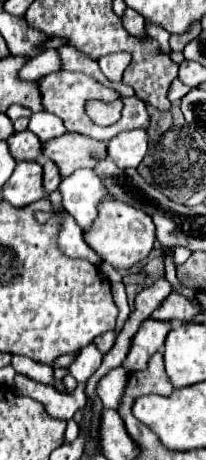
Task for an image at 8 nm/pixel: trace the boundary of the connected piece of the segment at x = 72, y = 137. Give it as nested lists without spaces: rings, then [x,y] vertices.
[[[67,131],[63,137],[47,141],[47,145],[43,145],[43,155],[55,161],[61,177],[67,177],[81,167],[93,167],[97,159],[105,157],[107,143]]]

